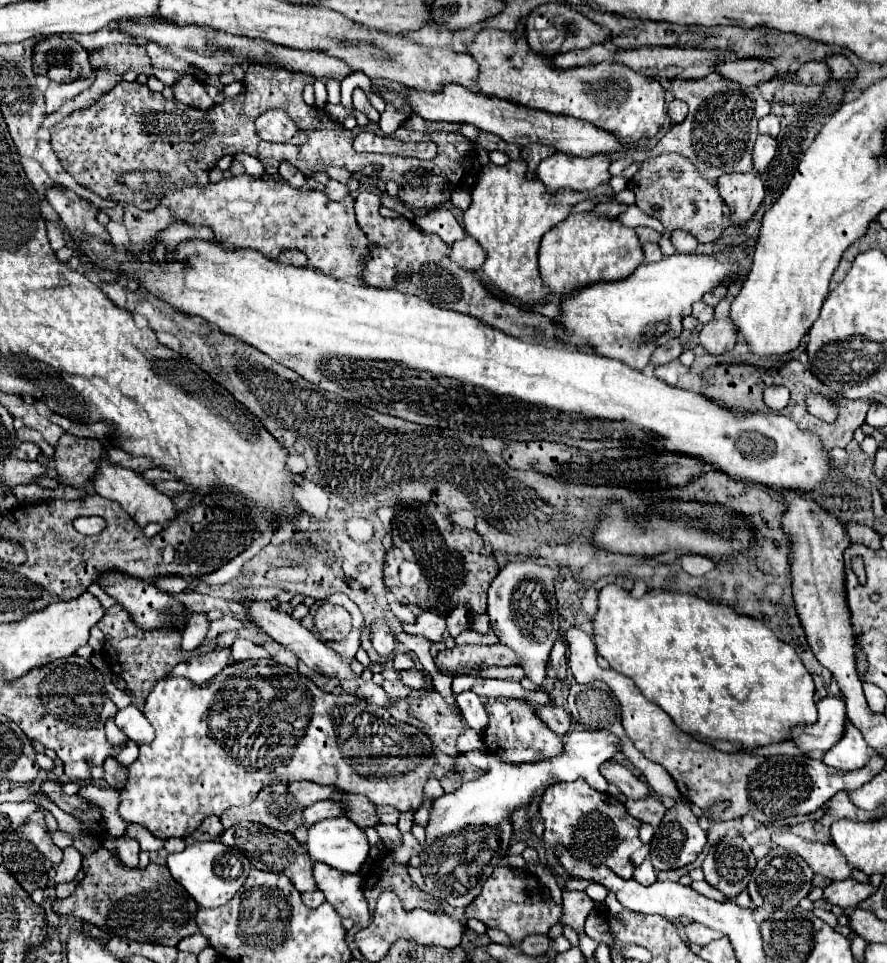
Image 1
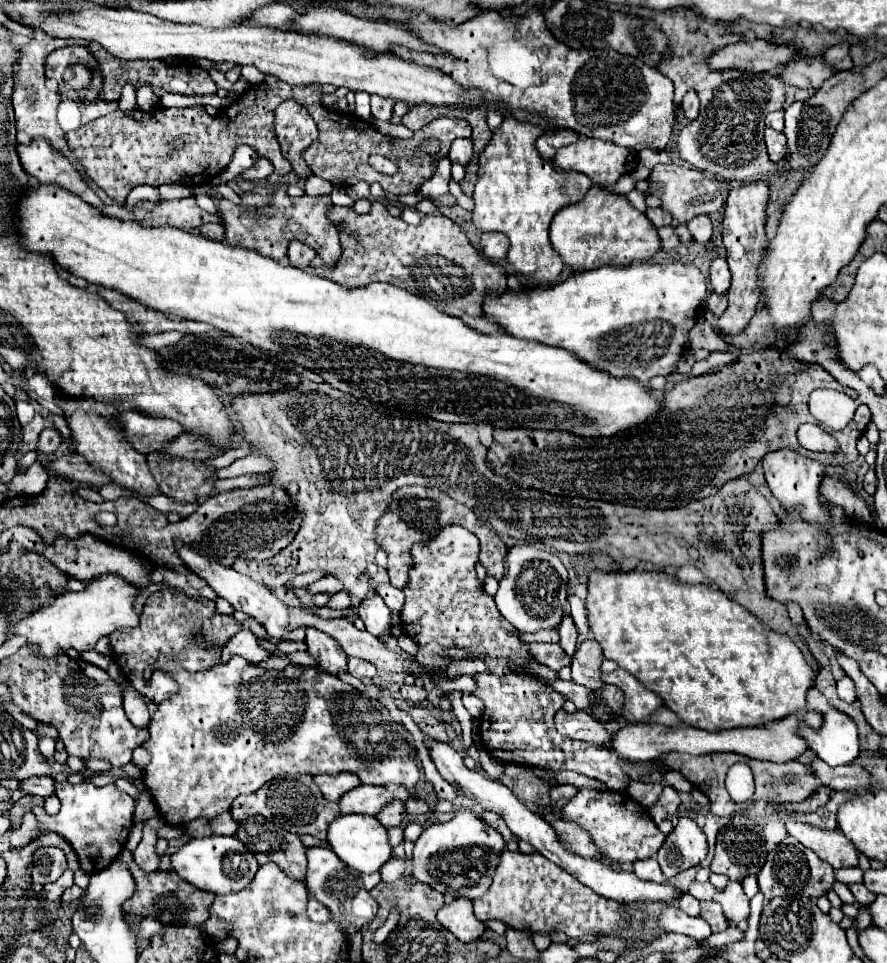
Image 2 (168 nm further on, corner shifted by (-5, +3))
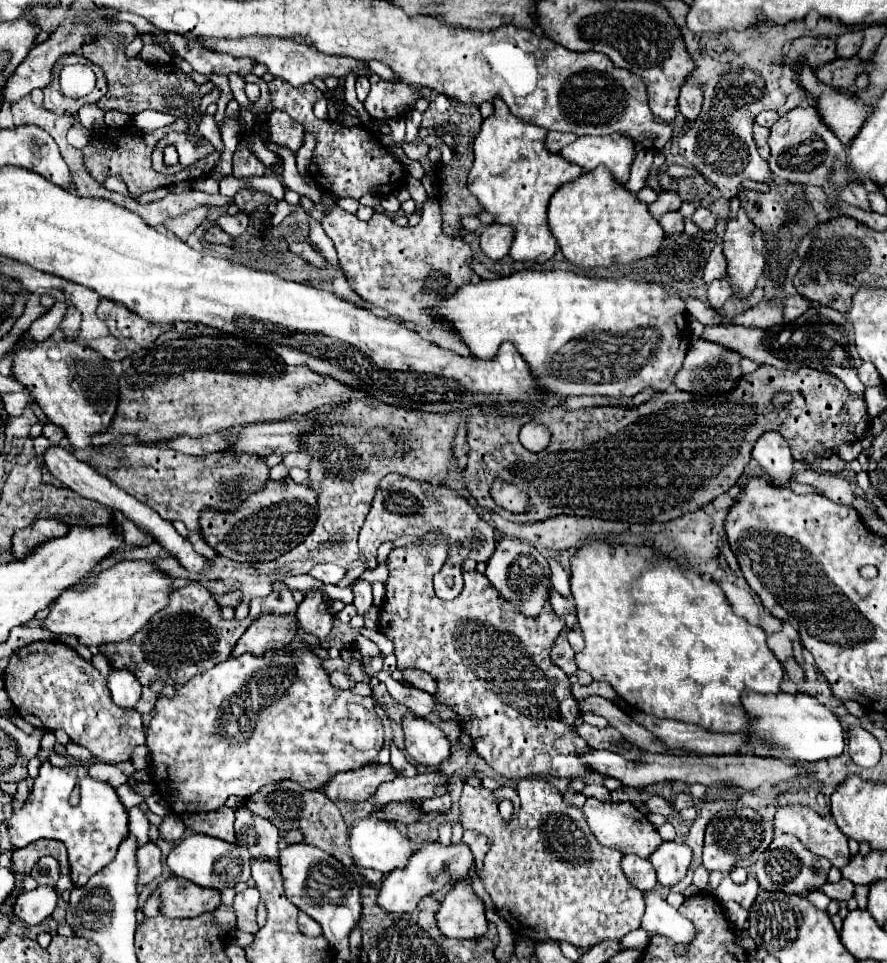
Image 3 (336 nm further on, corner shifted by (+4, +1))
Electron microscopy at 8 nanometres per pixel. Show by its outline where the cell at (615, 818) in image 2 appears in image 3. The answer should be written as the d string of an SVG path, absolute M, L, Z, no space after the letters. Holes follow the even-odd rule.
M588 798L582 806L582 814L590 826L590 832L602 846L610 846L620 850L622 854L636 854L640 858L648 858L660 844L662 838L656 828L648 822L648 818L630 802L600 802L596 798Z

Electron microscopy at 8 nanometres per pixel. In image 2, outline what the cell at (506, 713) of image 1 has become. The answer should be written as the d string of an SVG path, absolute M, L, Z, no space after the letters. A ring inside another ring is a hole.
M449 524L441 528L441 532L433 536L429 542L413 546L411 556L413 556L413 566L409 572L409 582L403 588L405 604L401 608L401 630L419 646L419 652L413 658L419 664L425 664L429 668L447 668L453 662L453 658L445 654L445 650L449 648L465 648L469 654L473 654L475 658L487 664L487 672L473 674L475 684L477 684L473 694L485 704L485 710L481 714L481 730L479 730L485 750L489 750L489 754L503 764L515 762L515 764L545 768L553 772L573 770L573 772L605 782L609 790L623 790L631 780L621 772L617 754L611 754L611 750L605 746L579 742L579 740L561 736L557 728L553 726L553 718L563 708L567 698L555 692L545 682L545 678L531 676L529 672L525 672L525 666L529 662L535 662L533 656L529 654L529 644L519 638L517 628L509 626L509 622L501 618L493 602L493 596L489 596L483 590L483 582L475 574L473 560L477 560L479 556L479 540L475 538L475 534L461 526Z

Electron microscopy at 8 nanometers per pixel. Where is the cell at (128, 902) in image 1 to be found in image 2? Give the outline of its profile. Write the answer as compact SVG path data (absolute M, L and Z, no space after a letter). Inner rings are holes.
M123 850L119 856L121 862L125 862L131 868L131 874L137 884L137 892L133 894L131 900L125 902L123 910L127 914L137 914L137 916L153 916L161 924L191 924L191 926L201 926L209 918L209 906L213 904L215 896L205 890L197 890L193 884L185 882L177 872L143 872L135 862L131 852Z

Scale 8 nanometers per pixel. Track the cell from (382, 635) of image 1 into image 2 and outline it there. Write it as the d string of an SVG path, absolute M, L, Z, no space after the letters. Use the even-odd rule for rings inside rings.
M379 594L365 598L359 604L357 616L365 622L365 630L371 632L373 636L381 636L391 630L391 610L387 608Z

